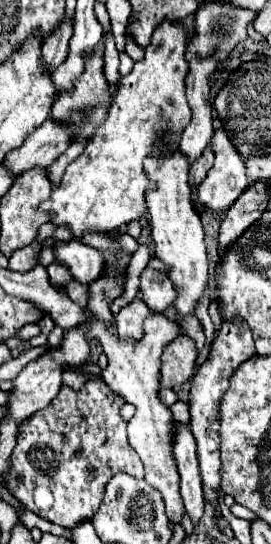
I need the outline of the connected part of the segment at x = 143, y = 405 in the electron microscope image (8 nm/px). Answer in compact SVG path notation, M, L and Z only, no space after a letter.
M153 313L153 317L147 319L145 337L141 339L111 337L111 329L103 323L89 325L89 339L97 339L109 359L109 365L103 371L103 381L137 409L127 423L129 445L139 453L145 465L145 481L161 493L165 501L165 513L173 525L181 525L185 509L179 495L180 476L177 463L173 463L173 417L171 411L159 401L159 371L163 347L171 343L177 335L179 327L163 313Z

